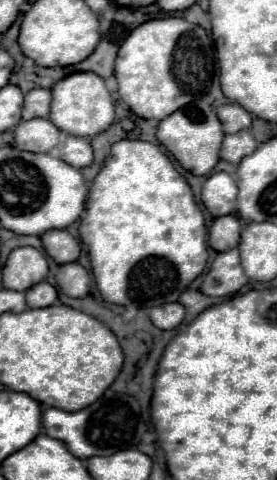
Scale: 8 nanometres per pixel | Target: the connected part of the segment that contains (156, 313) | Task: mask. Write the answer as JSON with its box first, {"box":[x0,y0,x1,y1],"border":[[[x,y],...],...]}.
{"box":[150,302,184,330],"border":[[[178,302],[150,308],[150,320],[160,330],[172,330],[184,320],[184,306]]]}

